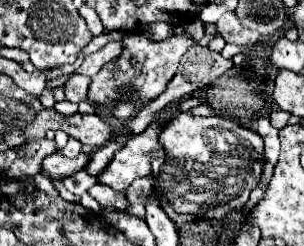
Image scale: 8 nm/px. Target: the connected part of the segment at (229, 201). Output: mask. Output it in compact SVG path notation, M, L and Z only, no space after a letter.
M177 113L161 129L159 141L165 155L151 163L151 179L163 211L175 225L185 225L199 219L223 219L227 213L243 209L249 199L249 191L257 185L257 179L263 169L263 143L259 135L255 135L251 129L241 127L235 121L217 115L195 117L191 113Z

